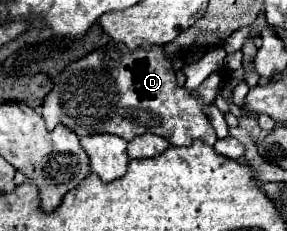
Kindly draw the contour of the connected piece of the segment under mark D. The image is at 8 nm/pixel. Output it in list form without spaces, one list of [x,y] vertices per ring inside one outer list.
[[[110,42],[88,56],[76,60],[70,64],[56,80],[52,92],[46,96],[42,104],[42,118],[46,120],[46,126],[52,130],[56,124],[68,126],[78,136],[90,136],[90,134],[118,134],[124,140],[130,140],[134,136],[152,132],[156,136],[168,138],[172,146],[190,146],[194,140],[204,140],[206,144],[214,146],[216,132],[202,112],[202,106],[212,104],[214,98],[220,92],[222,80],[226,76],[226,70],[212,72],[198,88],[196,92],[190,92],[186,86],[176,84],[176,72],[172,62],[168,60],[164,46],[152,46],[148,50],[136,48],[130,50],[122,42]]]

